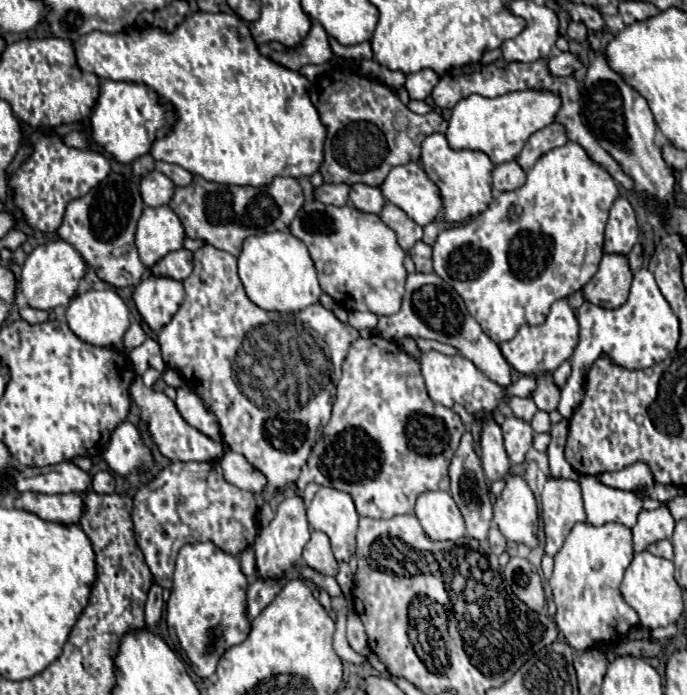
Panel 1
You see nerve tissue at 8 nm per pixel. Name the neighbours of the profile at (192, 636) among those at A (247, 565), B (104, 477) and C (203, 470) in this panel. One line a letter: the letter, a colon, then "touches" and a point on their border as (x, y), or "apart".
A: touches (241, 570)
B: apart
C: touches (194, 542)

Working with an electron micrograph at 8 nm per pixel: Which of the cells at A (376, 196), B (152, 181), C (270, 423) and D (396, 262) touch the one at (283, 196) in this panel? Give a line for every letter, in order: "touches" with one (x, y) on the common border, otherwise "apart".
A: apart
B: touches (173, 195)
C: touches (221, 249)
D: touches (296, 214)

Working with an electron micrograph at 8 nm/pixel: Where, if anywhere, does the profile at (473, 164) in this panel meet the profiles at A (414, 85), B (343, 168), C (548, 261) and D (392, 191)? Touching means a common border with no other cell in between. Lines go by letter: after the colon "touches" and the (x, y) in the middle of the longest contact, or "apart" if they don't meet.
A: apart
B: touches (423, 141)
C: touches (479, 213)
D: touches (435, 184)

